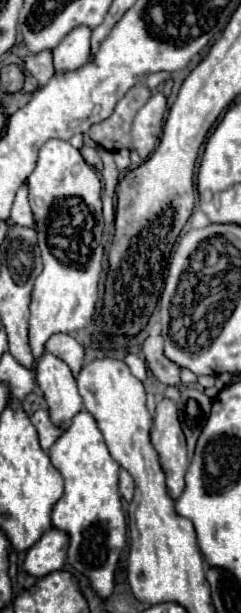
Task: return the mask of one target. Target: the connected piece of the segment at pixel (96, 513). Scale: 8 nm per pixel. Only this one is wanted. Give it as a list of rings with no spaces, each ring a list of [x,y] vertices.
[[[85,409],[71,419],[69,427],[49,451],[53,467],[65,481],[63,497],[53,507],[53,525],[69,533],[67,565],[75,575],[85,575],[101,597],[113,593],[113,577],[119,553],[127,541],[127,521],[117,489],[119,463],[109,455],[93,415]]]

